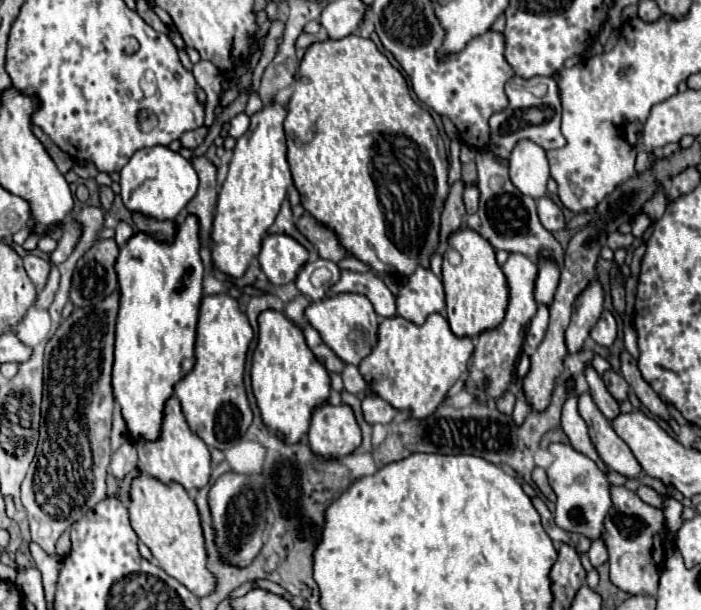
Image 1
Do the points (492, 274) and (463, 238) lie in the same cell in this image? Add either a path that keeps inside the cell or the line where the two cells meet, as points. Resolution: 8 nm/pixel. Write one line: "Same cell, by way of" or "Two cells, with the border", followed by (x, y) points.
Same cell, by way of (480, 255)

